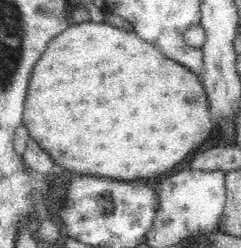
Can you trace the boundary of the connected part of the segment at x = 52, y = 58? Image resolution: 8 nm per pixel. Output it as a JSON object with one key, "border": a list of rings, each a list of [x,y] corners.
{"border":[[[92,20],[70,24],[60,35],[48,43],[48,47],[37,60],[30,75],[22,122],[29,131],[30,137],[34,138],[58,165],[68,168],[76,174],[84,174],[78,173],[78,171],[96,171],[96,176],[110,175],[110,177],[104,178],[117,180],[144,179],[156,175],[158,172],[174,169],[174,165],[182,161],[188,153],[192,153],[194,149],[198,149],[202,143],[206,143],[212,137],[215,126],[213,120],[210,120],[208,98],[203,83],[198,79],[196,73],[189,71],[180,63],[164,57],[158,48],[148,43],[145,37],[139,36],[135,31],[126,31],[124,28],[115,27],[107,22],[96,23]]]}

